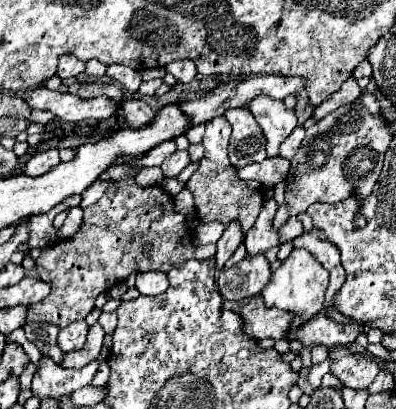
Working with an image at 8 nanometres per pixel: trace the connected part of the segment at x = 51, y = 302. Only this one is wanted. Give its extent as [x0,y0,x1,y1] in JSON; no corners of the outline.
[25,179,215,329]

